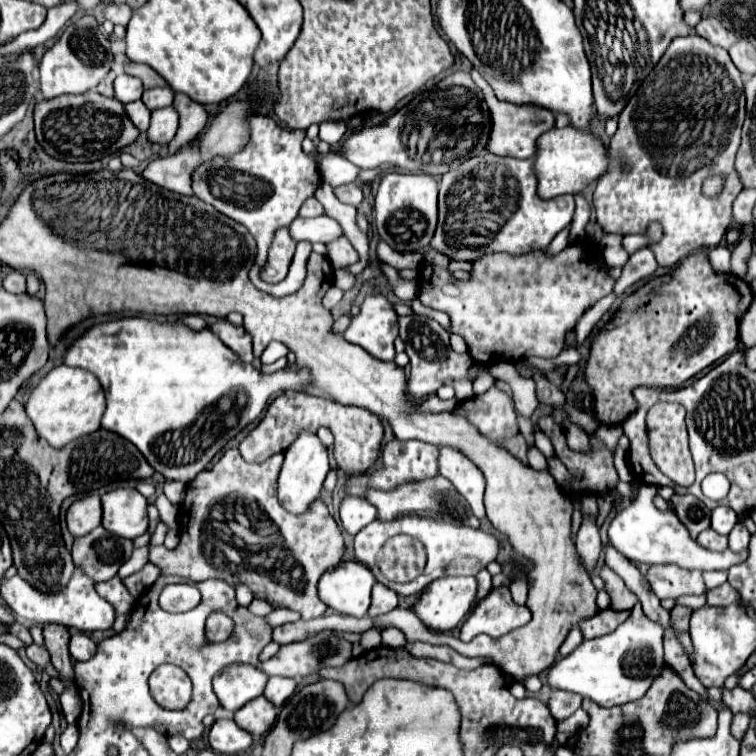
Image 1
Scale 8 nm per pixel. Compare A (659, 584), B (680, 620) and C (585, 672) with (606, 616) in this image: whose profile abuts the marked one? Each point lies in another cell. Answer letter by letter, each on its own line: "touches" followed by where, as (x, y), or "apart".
A: apart
B: apart
C: touches (611, 631)

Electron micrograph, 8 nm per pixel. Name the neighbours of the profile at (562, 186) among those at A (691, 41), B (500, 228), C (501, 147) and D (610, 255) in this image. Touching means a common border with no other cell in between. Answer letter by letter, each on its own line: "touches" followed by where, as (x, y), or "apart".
A: touches (608, 166)
B: touches (536, 185)
C: touches (537, 139)
D: apart

